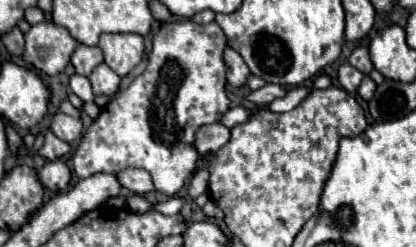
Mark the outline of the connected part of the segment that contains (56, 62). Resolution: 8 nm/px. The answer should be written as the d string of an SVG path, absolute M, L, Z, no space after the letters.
M41 22L25 34L23 58L45 74L59 74L69 64L77 46L79 42L63 26Z

